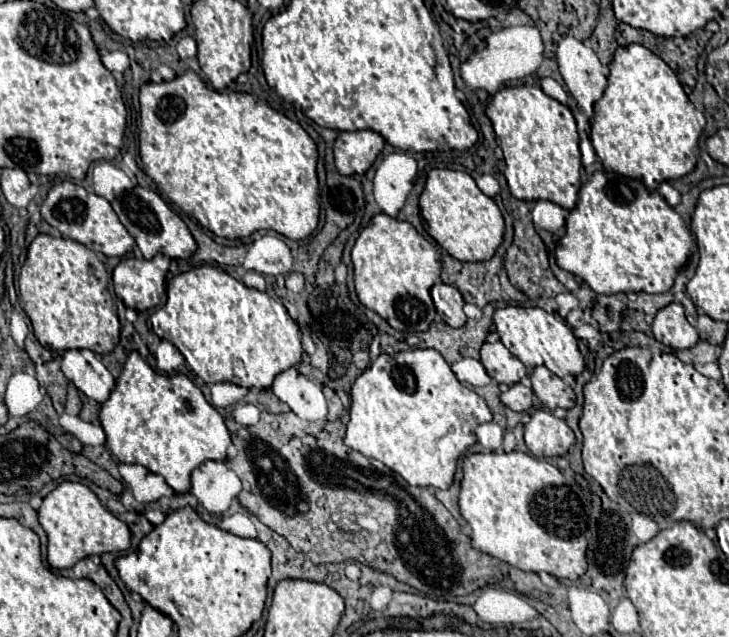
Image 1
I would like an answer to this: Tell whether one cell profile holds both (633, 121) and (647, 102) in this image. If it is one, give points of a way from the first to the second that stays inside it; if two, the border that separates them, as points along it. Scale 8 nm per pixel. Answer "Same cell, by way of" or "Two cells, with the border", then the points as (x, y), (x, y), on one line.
Same cell, by way of (649, 120)

